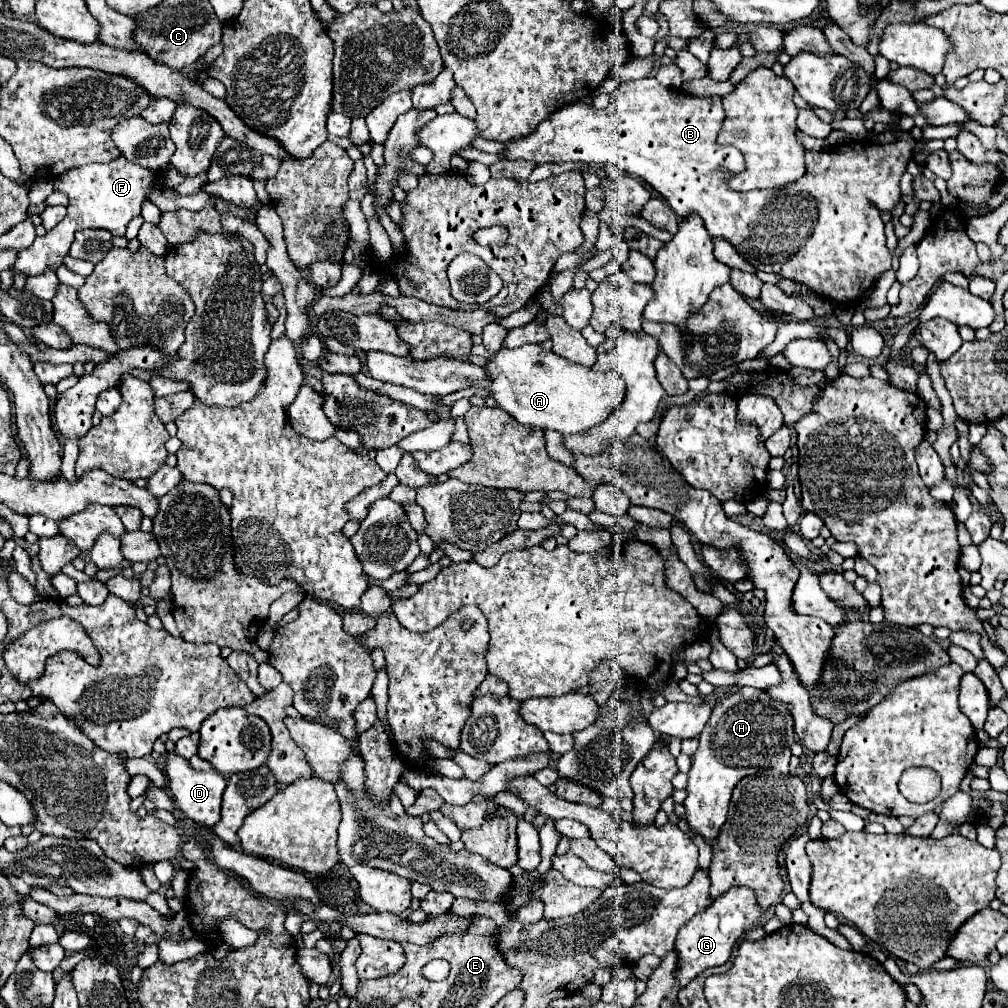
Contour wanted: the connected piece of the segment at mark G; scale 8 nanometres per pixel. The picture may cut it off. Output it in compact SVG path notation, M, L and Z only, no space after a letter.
M734 886L722 896L718 896L708 908L698 912L692 920L688 920L680 928L676 940L676 952L680 958L676 976L680 980L680 986L686 986L694 976L698 976L698 972L730 960L738 940L748 930L752 930L752 926L760 920L760 916L764 916L764 908L758 904L756 894L746 886Z

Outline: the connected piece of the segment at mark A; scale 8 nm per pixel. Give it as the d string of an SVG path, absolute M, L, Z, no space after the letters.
M524 344L520 348L500 348L494 358L488 358L484 364L486 380L472 380L470 386L478 390L486 390L492 394L496 404L506 410L510 416L514 416L520 424L526 426L538 426L544 430L556 430L560 434L576 434L582 430L588 430L602 420L606 420L608 414L618 410L618 404L622 404L624 396L624 380L618 376L618 372L594 372L590 368L582 368L578 364L570 364L562 356L554 352L546 352L540 344Z

